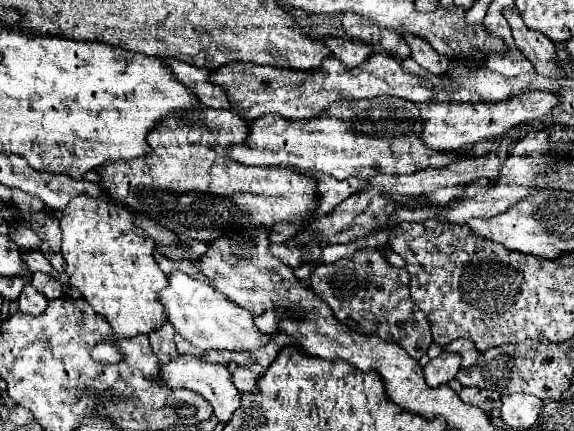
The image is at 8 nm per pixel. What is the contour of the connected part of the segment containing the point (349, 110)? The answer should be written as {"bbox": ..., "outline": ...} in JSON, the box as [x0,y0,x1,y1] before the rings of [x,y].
{"bbox":[227,97,463,179],"outline":[[[377,97],[369,99],[365,103],[333,103],[325,113],[313,119],[303,121],[291,121],[281,119],[279,115],[263,115],[255,121],[251,121],[249,135],[241,145],[229,145],[227,157],[233,157],[233,161],[239,161],[243,165],[261,165],[261,167],[295,167],[303,171],[319,171],[327,173],[335,179],[347,179],[347,177],[375,177],[379,173],[389,175],[403,175],[403,173],[415,173],[427,167],[445,167],[455,157],[463,155],[459,153],[441,153],[433,151],[423,145],[423,141],[417,137],[423,129],[423,123],[419,121],[419,111],[413,107],[415,103],[397,99],[397,97]]]}

